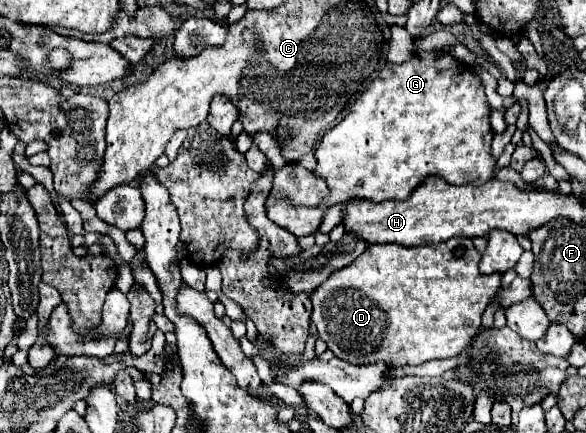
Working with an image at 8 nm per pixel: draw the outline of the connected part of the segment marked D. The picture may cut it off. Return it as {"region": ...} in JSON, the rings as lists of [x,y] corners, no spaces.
{"region":[[[451,238],[447,242],[439,242],[439,244],[423,244],[423,246],[401,246],[401,244],[371,244],[365,254],[361,254],[351,266],[341,268],[337,272],[333,272],[323,284],[319,284],[313,292],[311,292],[311,304],[313,304],[313,312],[311,312],[311,322],[317,326],[319,338],[327,344],[327,348],[341,360],[351,362],[351,364],[367,364],[367,362],[375,362],[375,360],[387,360],[393,362],[395,366],[417,366],[417,364],[425,364],[429,360],[435,358],[453,358],[457,356],[461,350],[467,348],[467,344],[471,342],[471,338],[475,336],[475,332],[481,326],[481,314],[485,312],[489,300],[497,294],[497,290],[501,288],[501,274],[489,274],[483,276],[479,274],[479,260],[481,254],[475,250],[471,238]]]}

